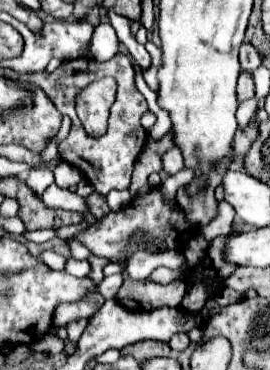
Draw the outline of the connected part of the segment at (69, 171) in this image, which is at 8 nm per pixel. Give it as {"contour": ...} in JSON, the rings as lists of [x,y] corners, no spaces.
{"contour":[[[61,163],[57,169],[55,169],[55,183],[63,189],[71,187],[71,185],[77,185],[83,177],[77,173],[77,169],[73,169],[73,165],[69,163]]]}

